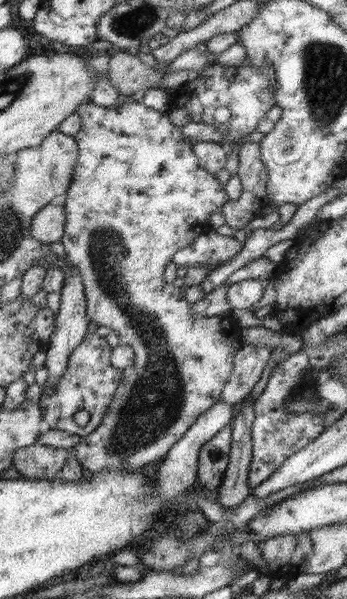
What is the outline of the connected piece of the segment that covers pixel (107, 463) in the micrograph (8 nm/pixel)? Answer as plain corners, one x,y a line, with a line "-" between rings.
91,100
79,105
76,114
80,117
81,127
74,139
78,146
78,156
72,173
72,178
66,192
67,198
63,209
65,214
64,234
60,239
67,253
69,263
73,264
81,274
83,291
86,295
86,312
91,322
98,326
109,327
113,333
120,337
120,343
131,346
134,351
134,362
131,369
125,369
118,374
121,385
115,392
113,401
109,404
108,412
101,425
85,436
74,448
81,465
91,475
106,472
107,470
134,470
145,468
150,465
156,466
166,453
175,445
175,442
185,435
185,432
197,421
197,418
221,400
222,389
225,387
229,376
233,371
234,355
244,344
240,338
238,328
227,315
215,317
198,316
192,312
192,304
185,298
178,283
165,283
163,271
173,261
173,256
180,249
185,249
201,233
211,231
209,229
209,217
230,200
223,184
214,173
200,166
198,157
193,153
193,144
185,135
180,133
180,126
176,126
169,117
168,112
157,111
147,107
141,102
124,102
111,107
99,107

